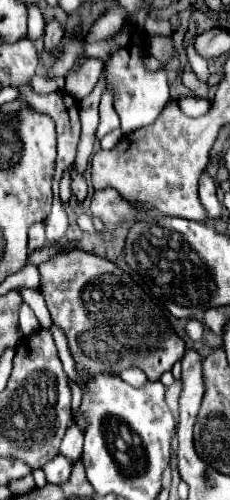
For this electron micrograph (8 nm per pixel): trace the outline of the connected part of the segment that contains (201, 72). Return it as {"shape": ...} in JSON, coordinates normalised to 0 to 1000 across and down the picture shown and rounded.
{"shape":[[[817,94],[817,114],[826,114],[826,122],[835,122],[835,138],[843,138],[843,146],[861,150],[861,158],[896,166],[896,162],[904,162],[904,154],[913,154],[896,122],[887,122],[852,102],[843,102],[843,94]]]}

